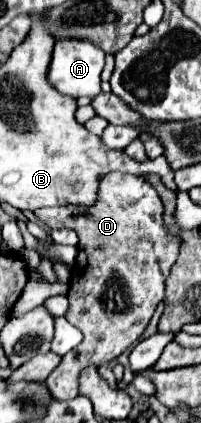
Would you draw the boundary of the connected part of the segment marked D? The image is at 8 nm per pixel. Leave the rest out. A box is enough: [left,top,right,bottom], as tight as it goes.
[36,172,180,400]

